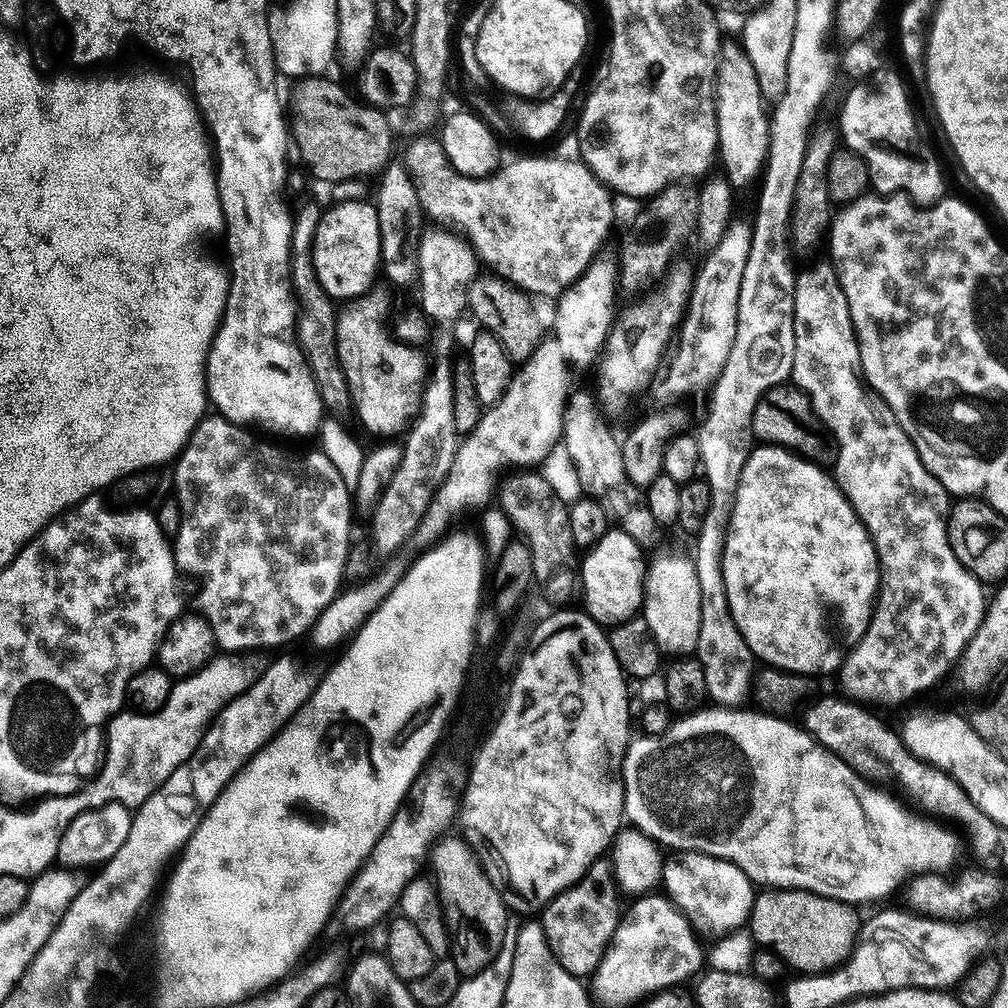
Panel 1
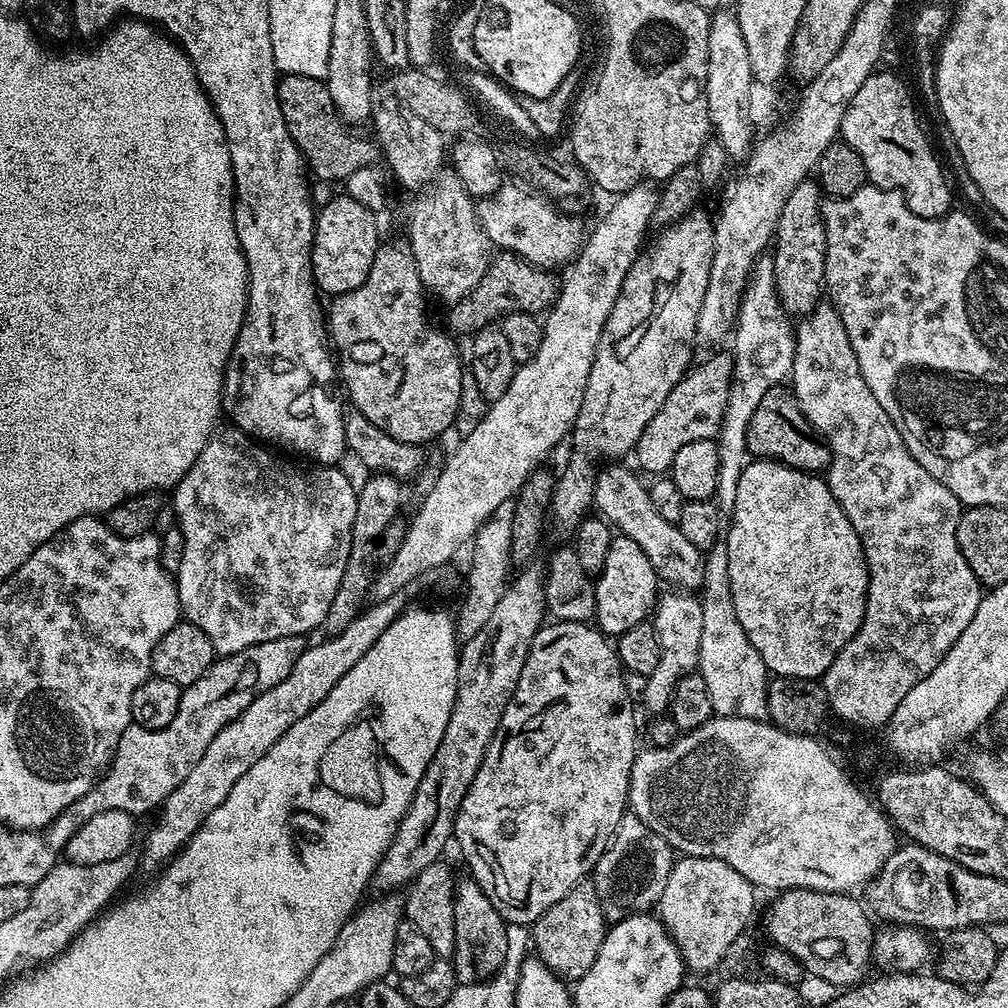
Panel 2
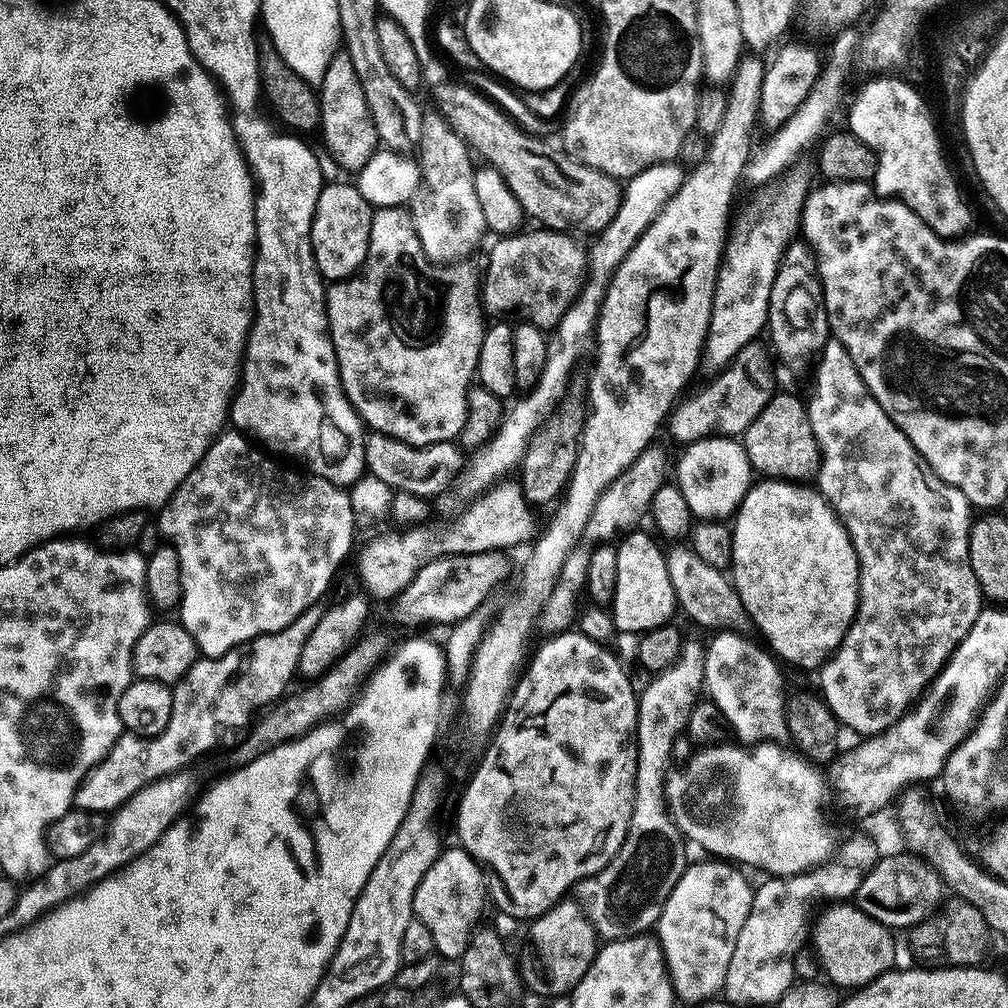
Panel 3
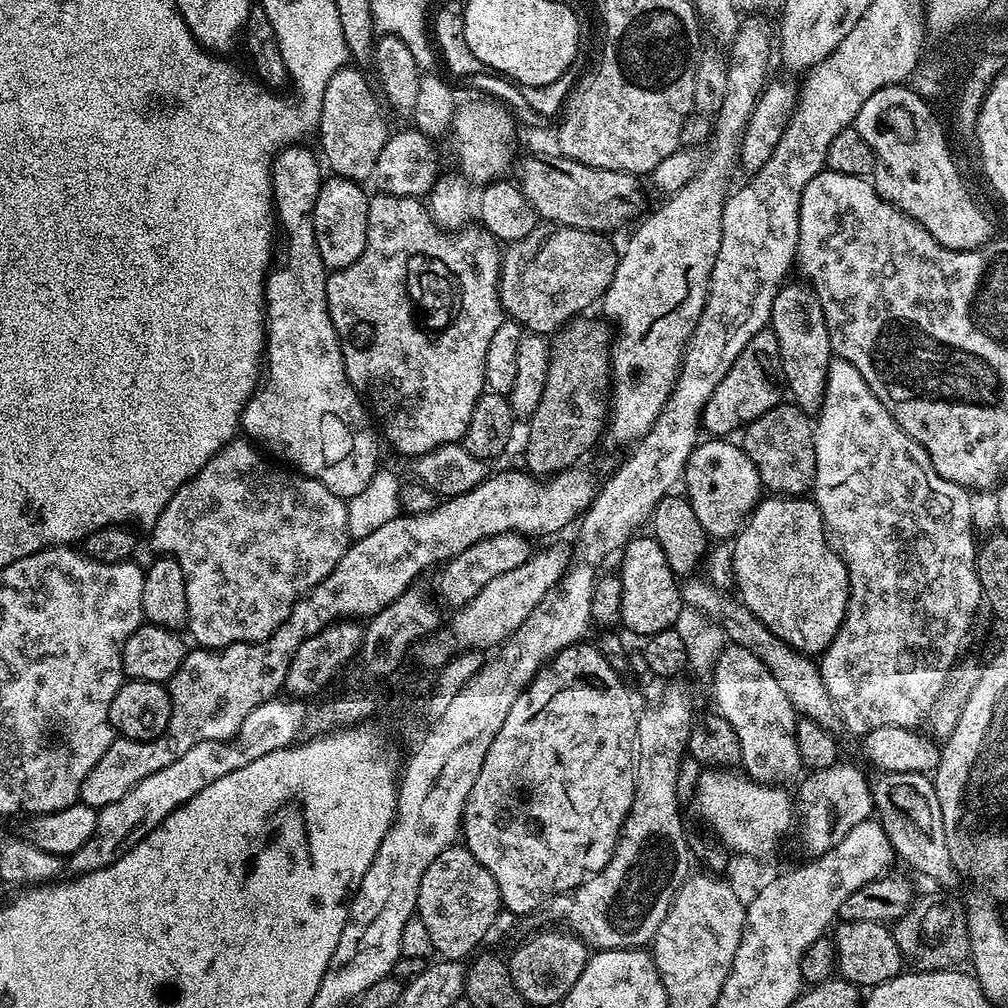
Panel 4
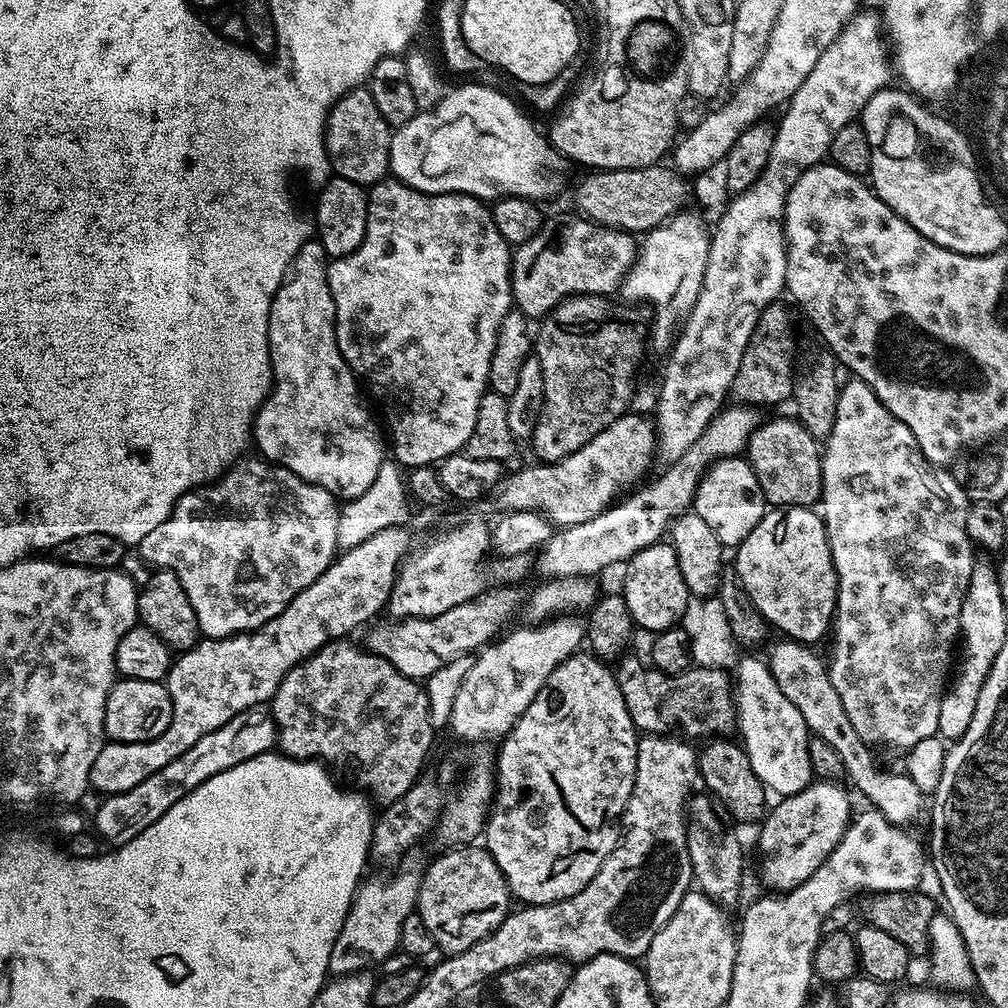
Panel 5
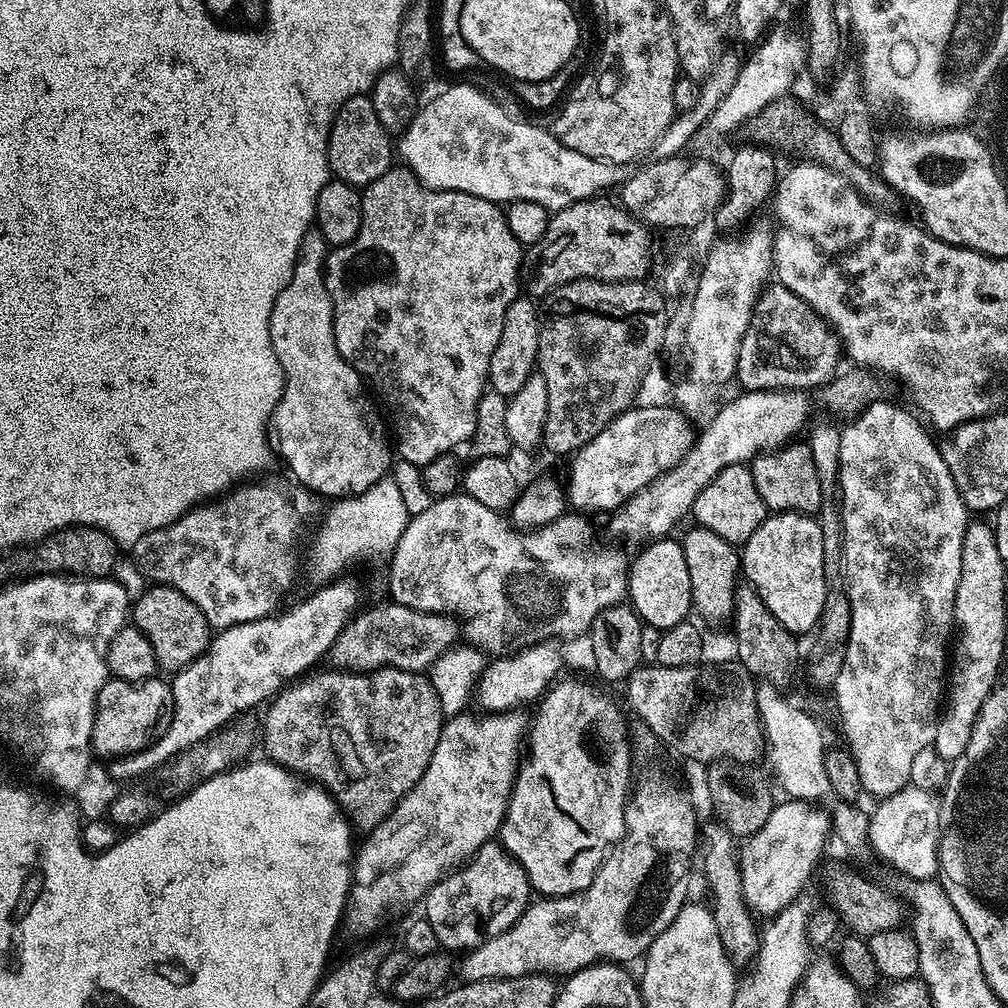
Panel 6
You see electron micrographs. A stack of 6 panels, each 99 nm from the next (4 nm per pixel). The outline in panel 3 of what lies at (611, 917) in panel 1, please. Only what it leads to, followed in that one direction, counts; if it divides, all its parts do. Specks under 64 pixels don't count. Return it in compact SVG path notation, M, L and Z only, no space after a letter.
M576 898L562 899L550 911L531 921L527 928L524 957L518 960L523 987L540 996L567 997L578 982L582 982L598 951L596 928L584 912L584 905Z

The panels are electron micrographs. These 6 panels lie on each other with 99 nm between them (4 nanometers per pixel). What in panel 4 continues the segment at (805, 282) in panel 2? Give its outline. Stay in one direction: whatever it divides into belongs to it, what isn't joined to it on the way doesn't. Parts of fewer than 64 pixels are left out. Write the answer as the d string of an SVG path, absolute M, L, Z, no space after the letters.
M785 283L772 303L772 319L770 327L778 338L780 351L780 370L786 392L791 403L796 404L809 414L819 413L824 395L830 362L834 358L830 346L830 334L826 330L826 318L822 314L822 306L812 293L807 283Z

